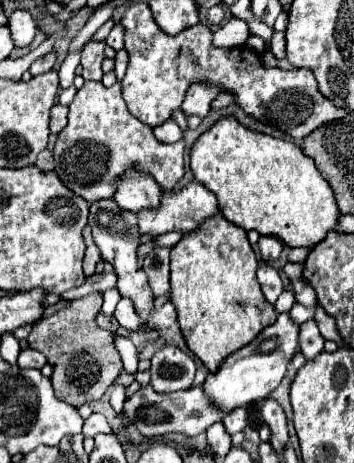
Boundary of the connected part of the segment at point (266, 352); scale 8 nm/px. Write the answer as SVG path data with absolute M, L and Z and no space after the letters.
M282 313L278 315L276 323L266 327L252 343L226 357L218 371L208 373L202 389L206 397L210 397L212 405L218 407L220 411L232 411L256 399L266 399L282 381L286 373L286 363L292 359L296 349L298 349L298 325L292 323L286 313Z

